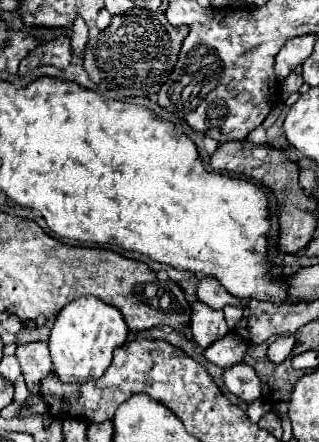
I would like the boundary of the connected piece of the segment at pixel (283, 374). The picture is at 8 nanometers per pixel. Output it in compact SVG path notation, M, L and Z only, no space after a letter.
M269 342L263 344L251 344L245 352L245 364L253 366L257 376L261 378L263 398L267 402L287 402L293 390L295 380L301 378L301 370L293 370L291 358L287 358L281 364L271 364L265 356Z

